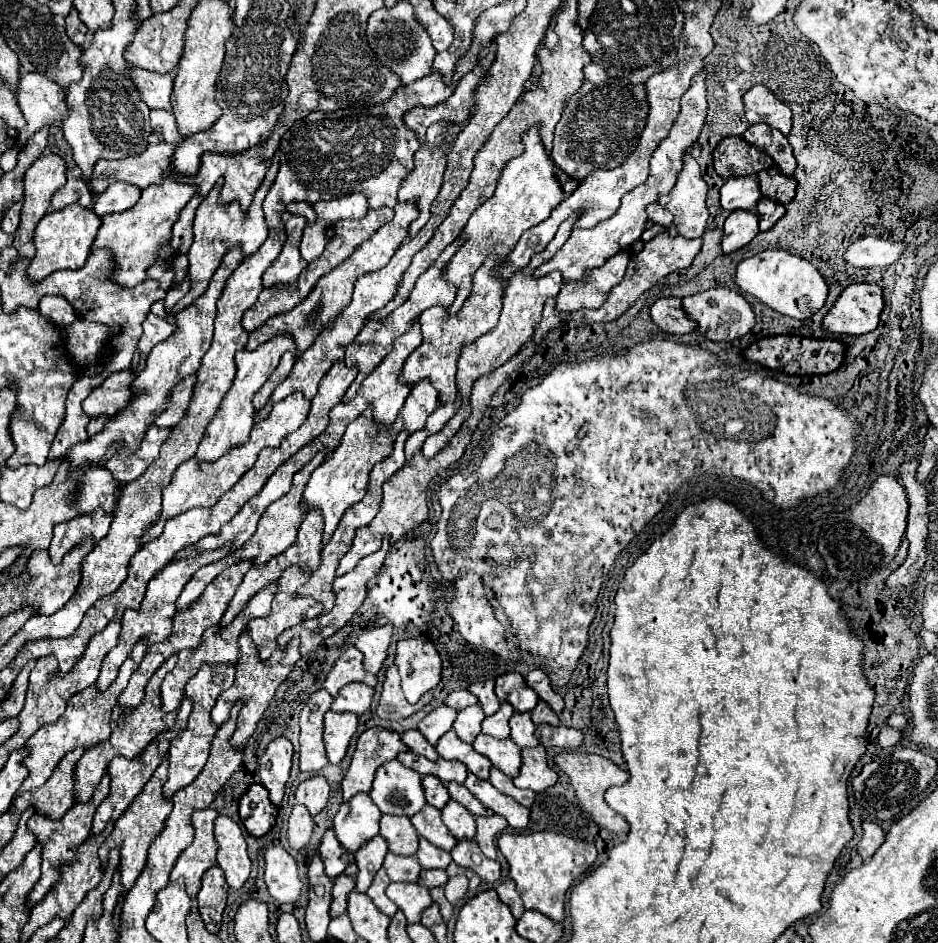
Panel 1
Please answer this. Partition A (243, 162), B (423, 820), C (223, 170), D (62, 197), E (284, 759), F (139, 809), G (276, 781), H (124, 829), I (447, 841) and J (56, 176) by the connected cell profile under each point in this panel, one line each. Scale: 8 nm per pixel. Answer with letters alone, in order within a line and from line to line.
A C
B I
D
E G
F H
J

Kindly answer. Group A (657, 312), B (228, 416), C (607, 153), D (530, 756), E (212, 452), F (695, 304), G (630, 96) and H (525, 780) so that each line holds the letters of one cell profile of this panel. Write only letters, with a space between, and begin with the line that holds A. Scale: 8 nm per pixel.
A
B E
C G
D H
F

